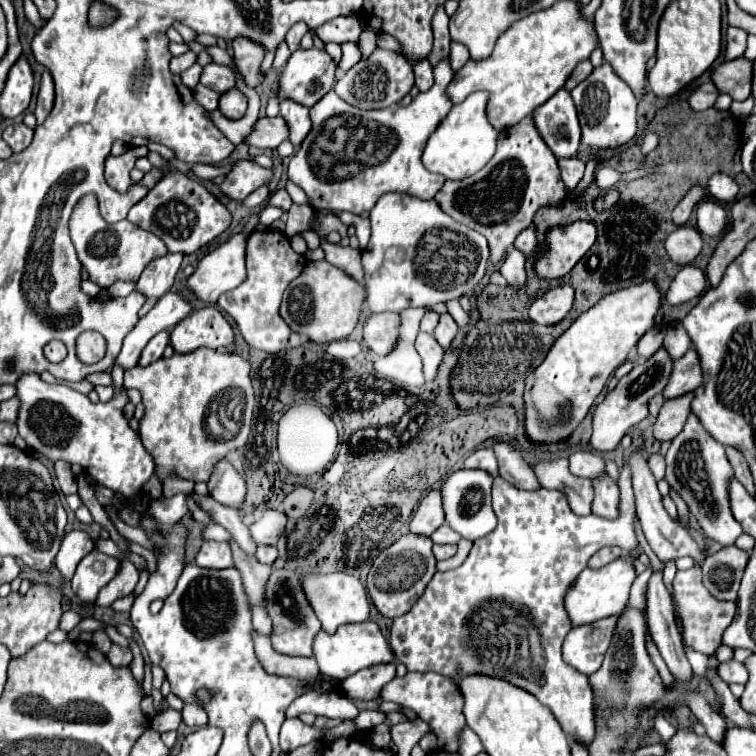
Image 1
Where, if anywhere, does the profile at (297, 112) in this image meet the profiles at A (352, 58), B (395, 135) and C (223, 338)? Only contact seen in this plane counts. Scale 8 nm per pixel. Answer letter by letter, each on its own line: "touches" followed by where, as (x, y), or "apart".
A: apart
B: touches (309, 131)
C: apart

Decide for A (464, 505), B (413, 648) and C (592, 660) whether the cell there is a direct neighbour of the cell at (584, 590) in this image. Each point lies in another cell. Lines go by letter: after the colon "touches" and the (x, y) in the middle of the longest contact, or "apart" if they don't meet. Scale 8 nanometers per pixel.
A: apart
B: touches (566, 594)
C: touches (598, 619)

